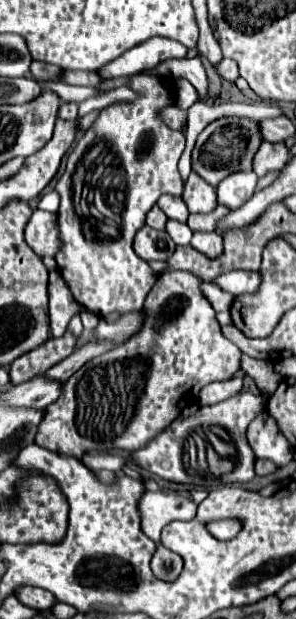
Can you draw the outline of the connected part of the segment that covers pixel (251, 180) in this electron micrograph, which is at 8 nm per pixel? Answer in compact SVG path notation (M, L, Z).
M253 171L233 173L229 175L229 179L223 179L217 185L217 201L219 205L237 209L253 197L255 187L257 187L257 175Z

